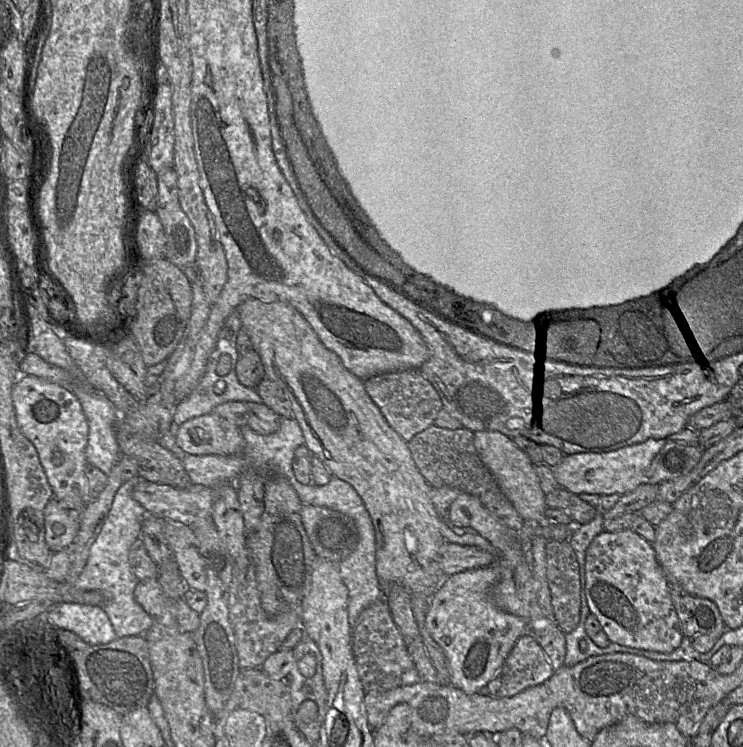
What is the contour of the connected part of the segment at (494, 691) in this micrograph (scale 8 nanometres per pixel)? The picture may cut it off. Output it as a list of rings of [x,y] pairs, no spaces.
[[[525,633],[510,647],[502,665],[486,688],[491,697],[511,697],[545,682],[553,673],[543,649],[530,633]]]

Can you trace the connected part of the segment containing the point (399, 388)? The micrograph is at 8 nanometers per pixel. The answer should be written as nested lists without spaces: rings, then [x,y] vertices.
[[[419,370],[382,374],[364,381],[364,383],[367,394],[379,408],[387,423],[407,443],[416,434],[431,426],[442,409],[437,390]]]

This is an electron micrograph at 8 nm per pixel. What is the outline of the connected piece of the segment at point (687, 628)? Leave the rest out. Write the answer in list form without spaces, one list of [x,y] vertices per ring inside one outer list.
[[[671,583],[670,594],[684,636],[709,635],[720,638],[727,630],[717,605],[710,599],[691,595]]]

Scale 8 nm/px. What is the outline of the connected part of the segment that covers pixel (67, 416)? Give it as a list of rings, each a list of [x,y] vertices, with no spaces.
[[[20,376],[12,389],[12,401],[17,424],[23,435],[35,447],[40,464],[45,472],[53,496],[62,508],[82,512],[87,503],[87,479],[85,466],[88,463],[85,449],[88,440],[88,422],[77,396],[62,386],[36,376]]]

